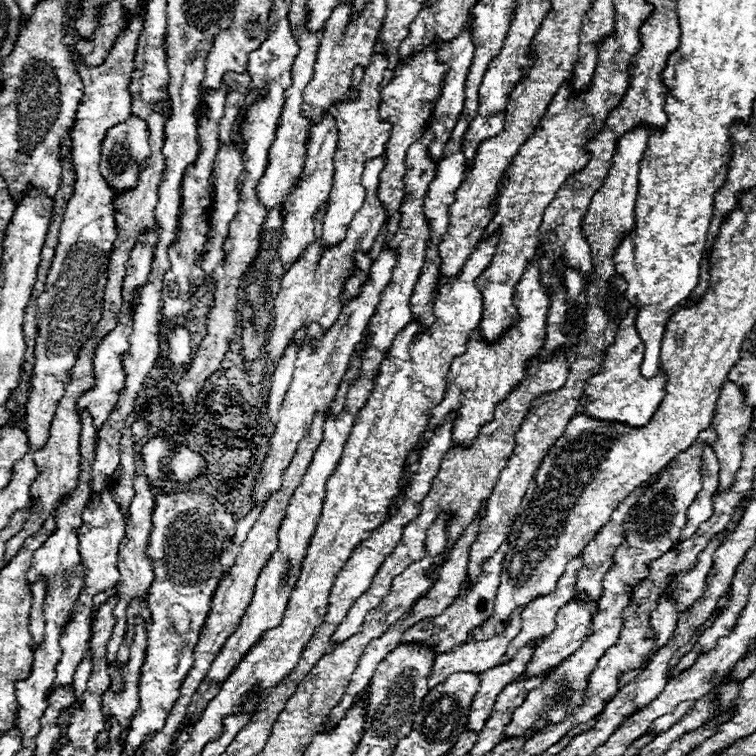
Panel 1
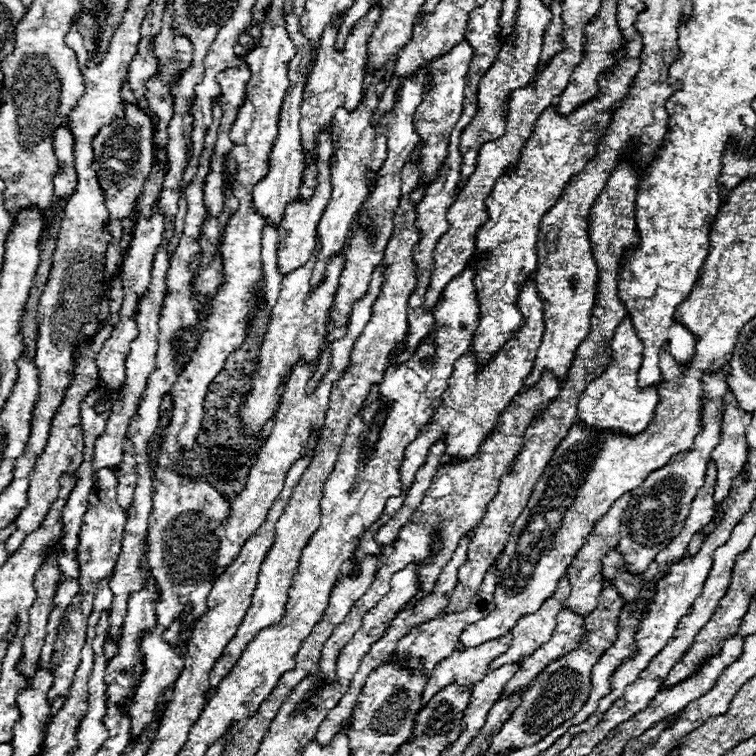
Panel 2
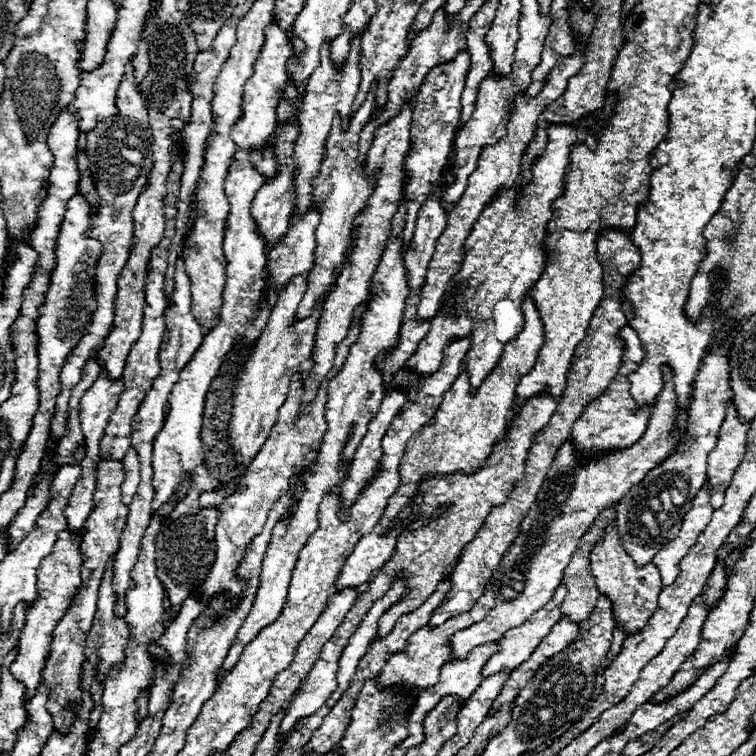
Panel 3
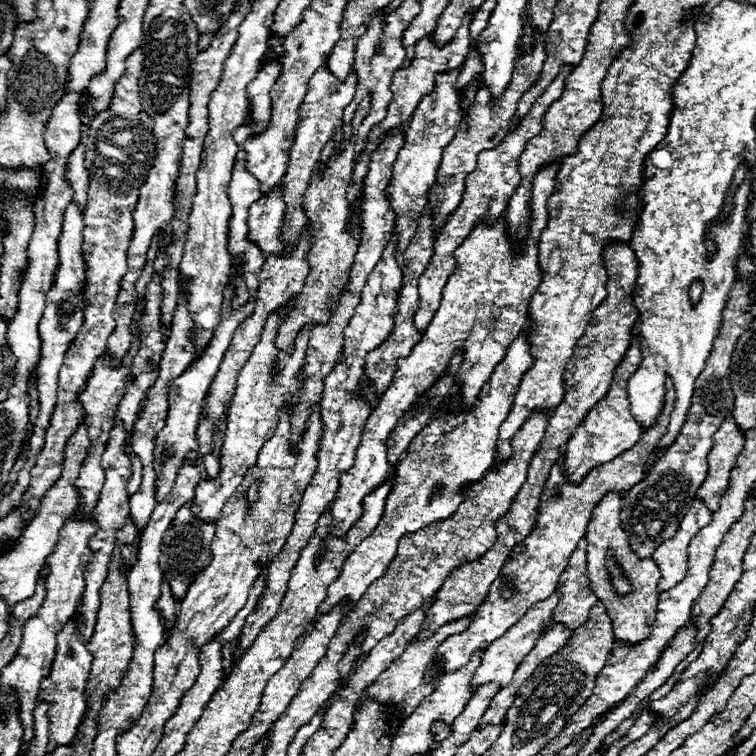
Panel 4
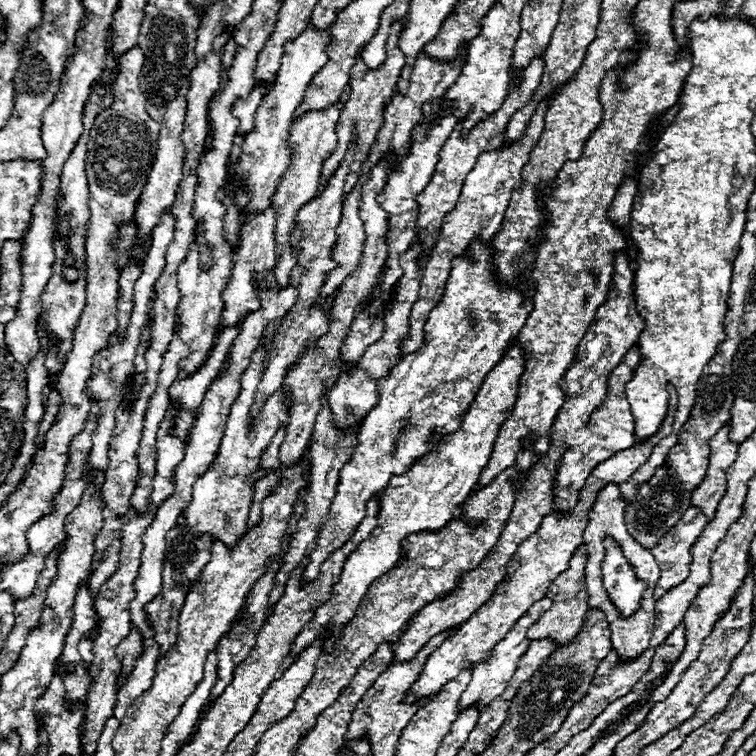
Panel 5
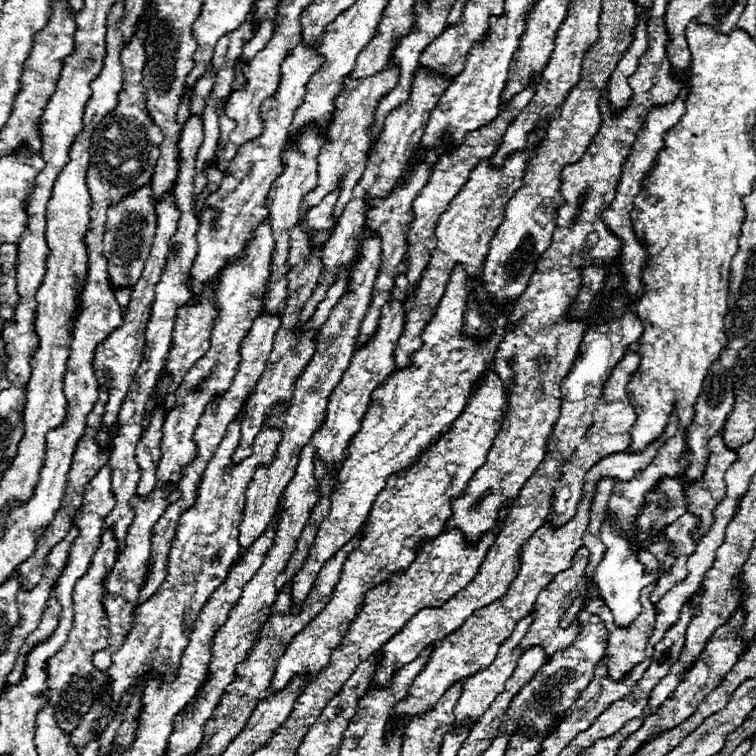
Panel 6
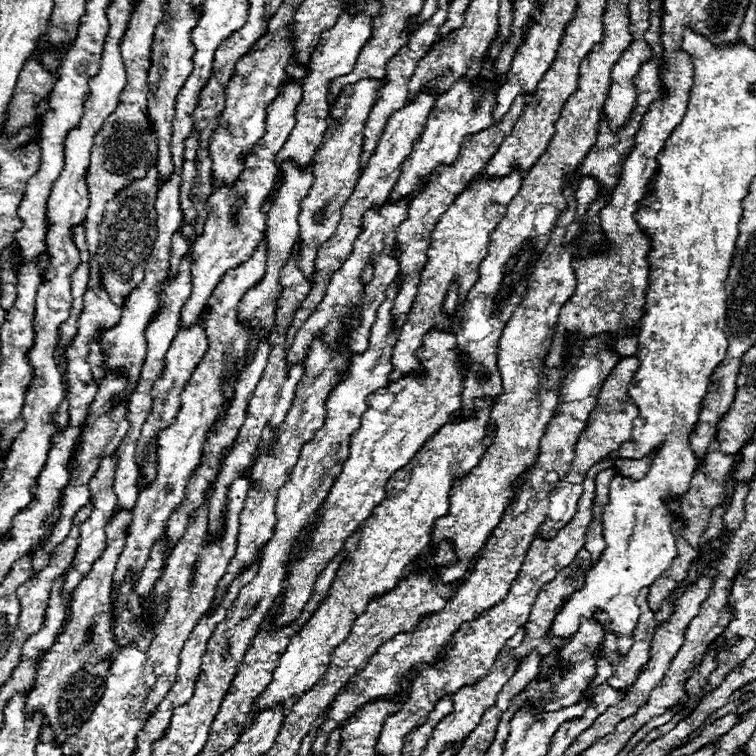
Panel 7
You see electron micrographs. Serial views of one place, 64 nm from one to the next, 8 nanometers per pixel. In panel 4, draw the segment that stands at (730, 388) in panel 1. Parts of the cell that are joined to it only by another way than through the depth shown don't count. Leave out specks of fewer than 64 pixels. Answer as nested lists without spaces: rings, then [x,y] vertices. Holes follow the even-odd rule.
[[[728,412],[728,418],[714,436],[712,452],[708,454],[708,476],[696,494],[704,500],[704,504],[708,504],[712,512],[720,508],[720,498],[728,488],[730,472],[736,466],[740,452],[744,450],[744,440],[744,432],[732,418],[732,412]]]

